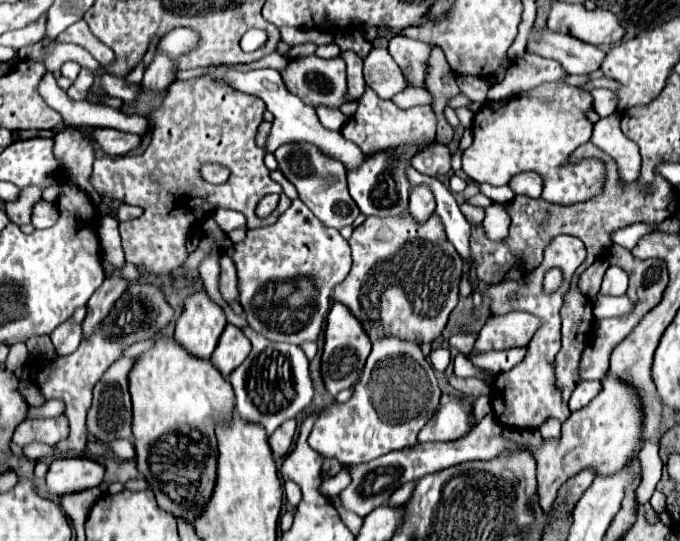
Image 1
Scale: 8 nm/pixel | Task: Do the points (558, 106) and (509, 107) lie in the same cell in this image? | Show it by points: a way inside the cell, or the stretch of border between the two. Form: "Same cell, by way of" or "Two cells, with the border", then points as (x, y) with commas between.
Same cell, by way of (518, 124)

